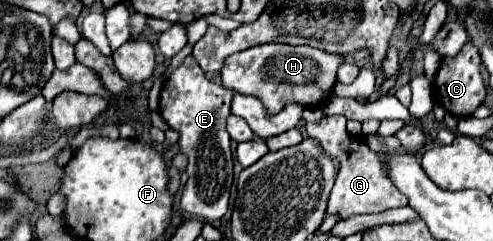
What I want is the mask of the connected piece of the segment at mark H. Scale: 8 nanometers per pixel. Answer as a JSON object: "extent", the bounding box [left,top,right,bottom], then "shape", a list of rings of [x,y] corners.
{"extent":[220,44,342,114],"shape":[[[260,44],[226,58],[220,70],[220,78],[224,88],[230,88],[240,94],[258,96],[266,110],[270,110],[270,114],[276,114],[290,102],[302,106],[318,106],[324,98],[330,96],[336,82],[336,70],[340,64],[342,56],[328,54],[310,46]]]}

